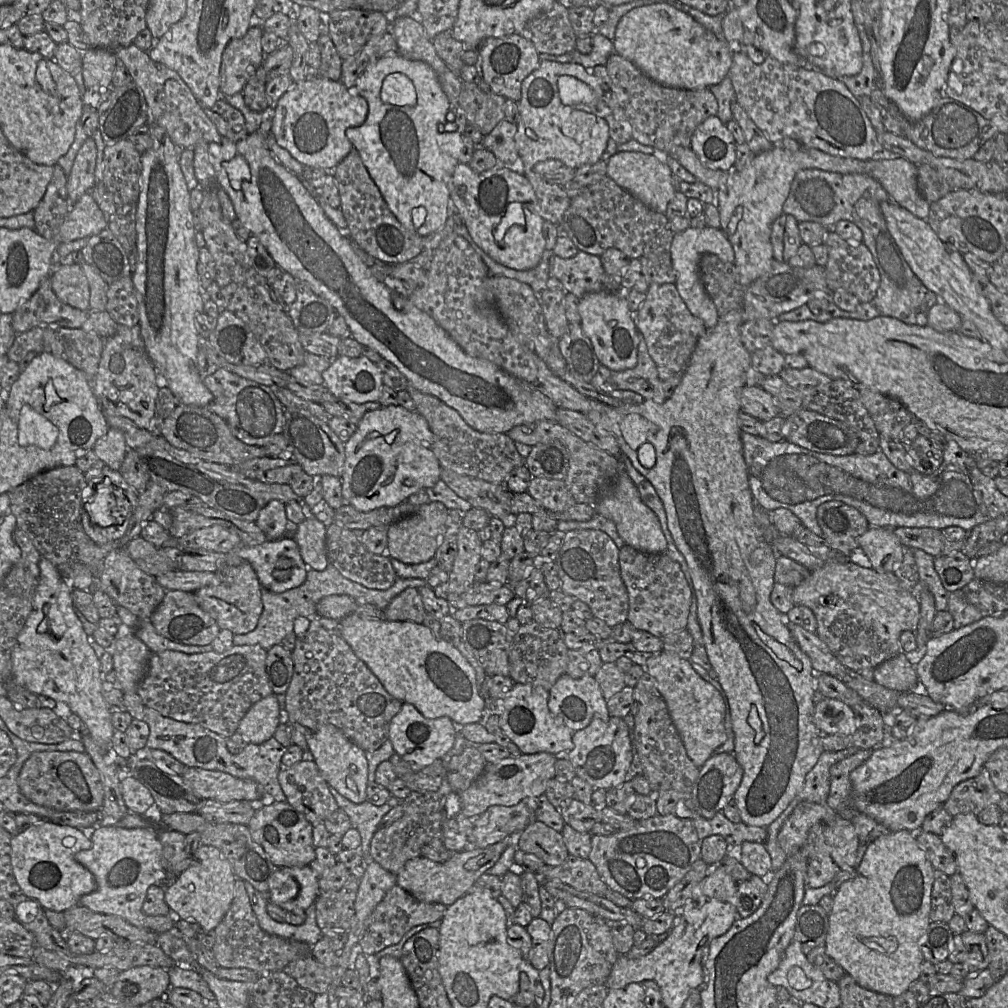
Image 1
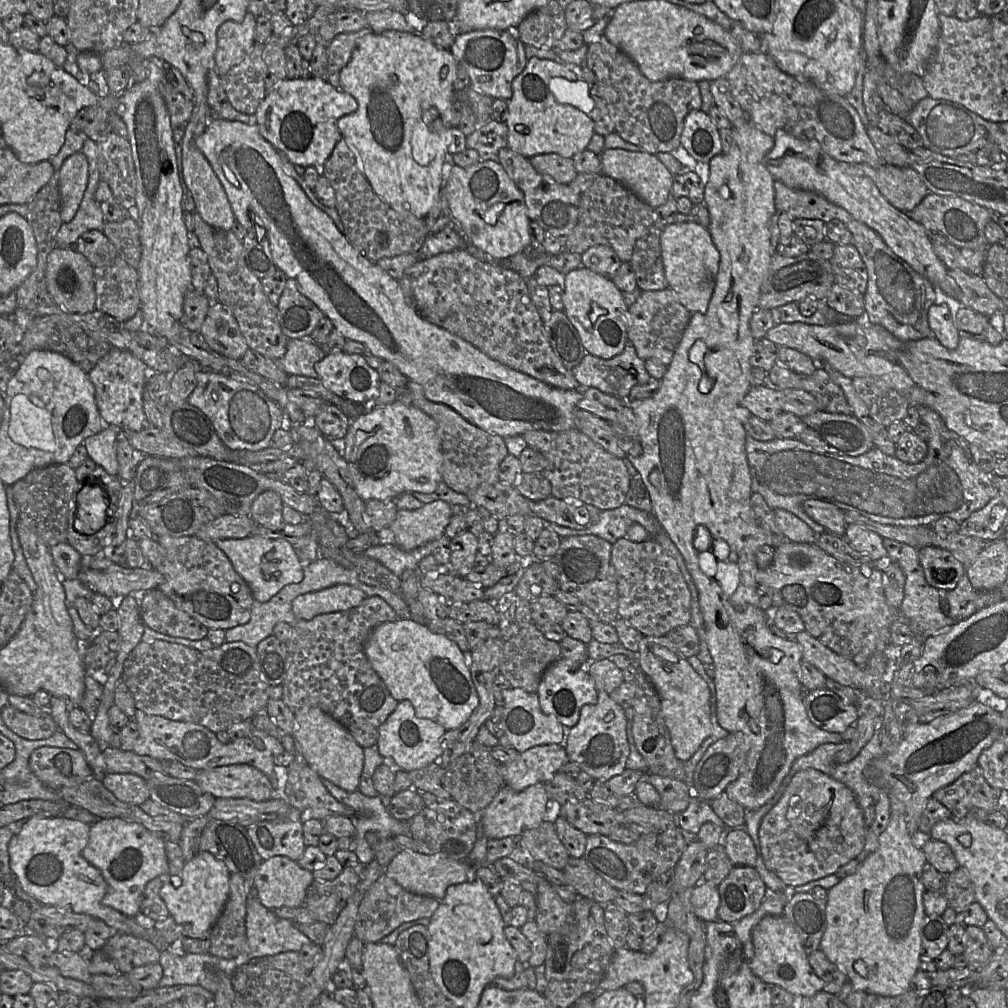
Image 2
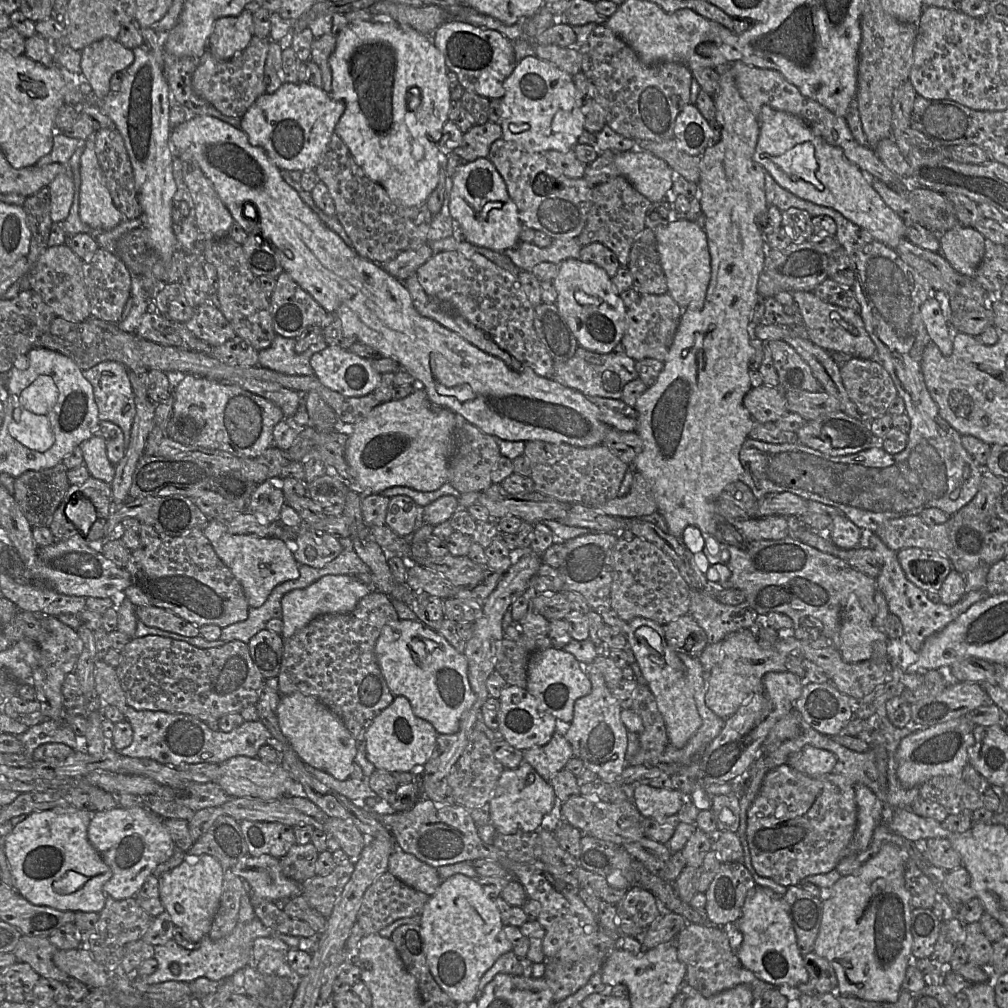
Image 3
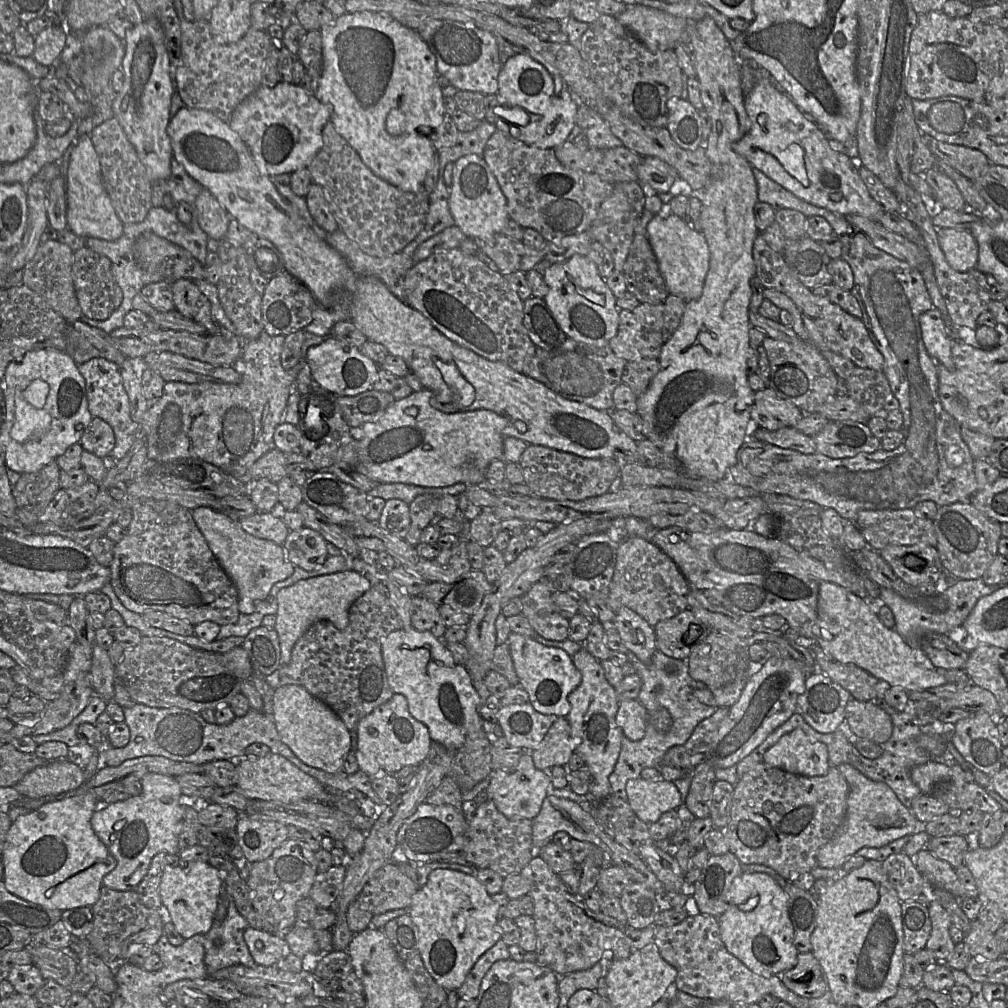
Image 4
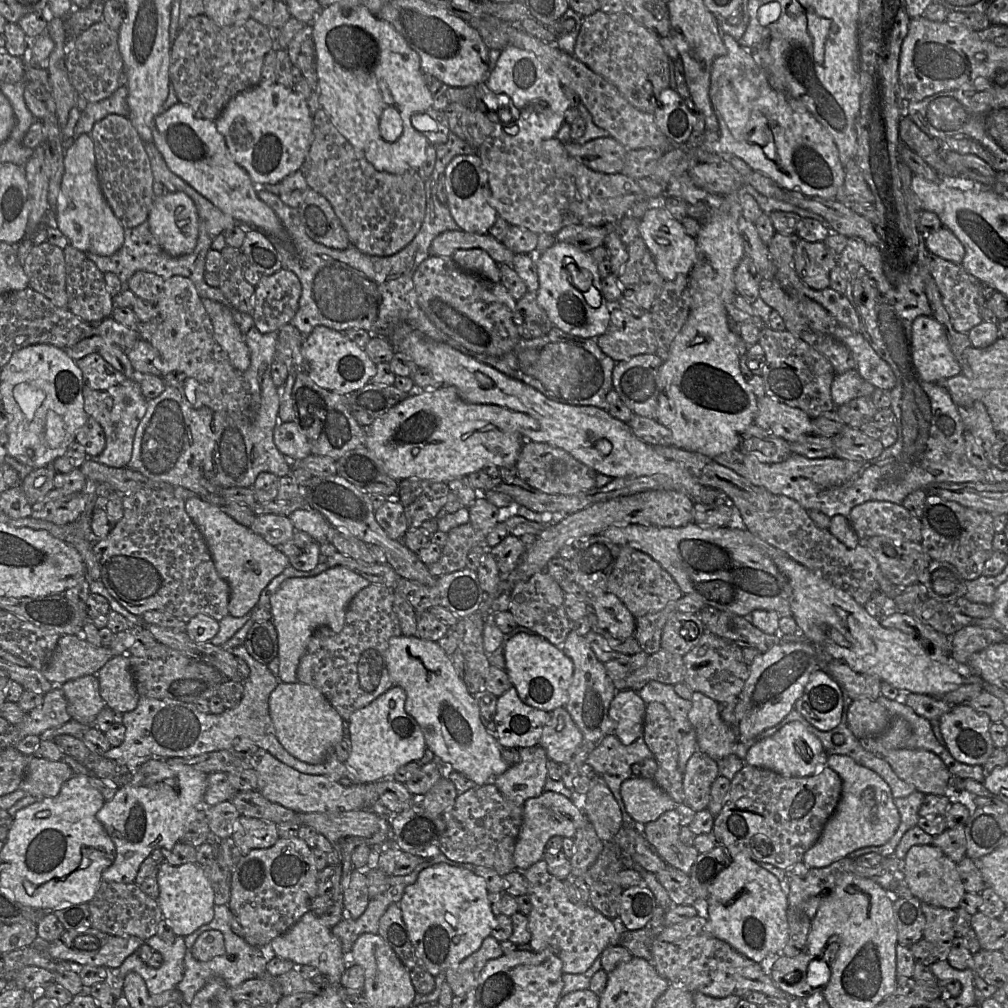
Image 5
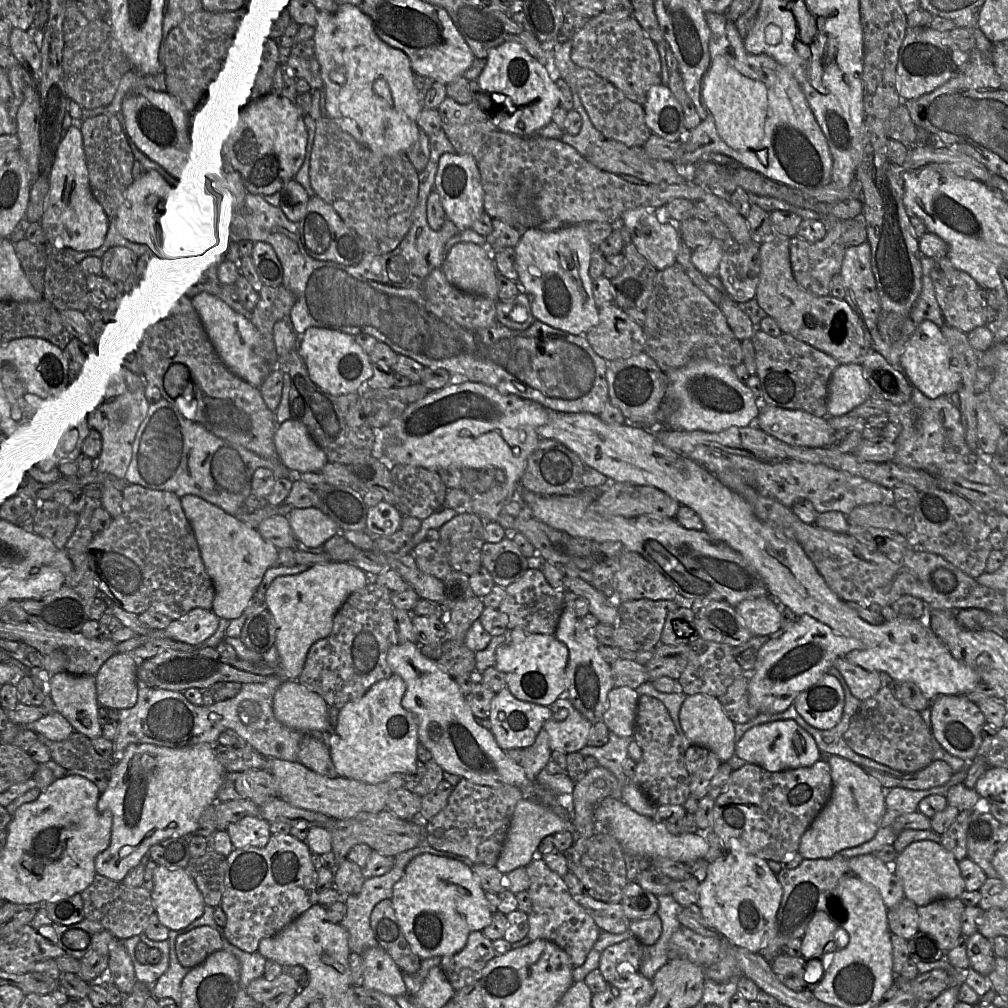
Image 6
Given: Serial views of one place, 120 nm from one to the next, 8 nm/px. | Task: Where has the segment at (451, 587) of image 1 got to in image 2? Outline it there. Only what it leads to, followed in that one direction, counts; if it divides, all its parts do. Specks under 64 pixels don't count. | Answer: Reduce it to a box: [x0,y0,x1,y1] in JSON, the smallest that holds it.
[444,531,478,578]

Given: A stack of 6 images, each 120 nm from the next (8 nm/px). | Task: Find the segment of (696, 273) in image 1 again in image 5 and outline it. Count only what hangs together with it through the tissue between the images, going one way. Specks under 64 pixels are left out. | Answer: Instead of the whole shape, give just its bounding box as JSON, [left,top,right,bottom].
[639,205,698,281]

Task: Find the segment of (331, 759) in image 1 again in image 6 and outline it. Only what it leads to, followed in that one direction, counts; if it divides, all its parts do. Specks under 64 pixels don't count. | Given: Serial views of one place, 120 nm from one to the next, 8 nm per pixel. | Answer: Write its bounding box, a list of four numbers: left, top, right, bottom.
[273,680,329,732]

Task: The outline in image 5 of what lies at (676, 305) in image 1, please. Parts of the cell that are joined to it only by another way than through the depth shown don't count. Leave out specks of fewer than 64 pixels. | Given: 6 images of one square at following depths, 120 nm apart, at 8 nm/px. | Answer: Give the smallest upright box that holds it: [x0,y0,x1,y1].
[596,307,656,362]

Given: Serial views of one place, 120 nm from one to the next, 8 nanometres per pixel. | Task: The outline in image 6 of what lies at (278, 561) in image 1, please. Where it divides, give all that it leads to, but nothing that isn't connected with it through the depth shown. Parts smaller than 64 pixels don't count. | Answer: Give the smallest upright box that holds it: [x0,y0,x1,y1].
[180,494,279,619]

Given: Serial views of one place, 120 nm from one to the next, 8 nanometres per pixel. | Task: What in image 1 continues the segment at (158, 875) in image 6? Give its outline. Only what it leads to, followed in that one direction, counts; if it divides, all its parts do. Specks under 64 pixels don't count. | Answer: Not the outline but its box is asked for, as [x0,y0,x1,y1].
[164,845,236,931]

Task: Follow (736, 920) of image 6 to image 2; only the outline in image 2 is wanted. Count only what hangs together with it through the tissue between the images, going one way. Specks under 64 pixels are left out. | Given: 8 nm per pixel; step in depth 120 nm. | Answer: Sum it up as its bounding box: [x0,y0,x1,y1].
[752,916,824,996]

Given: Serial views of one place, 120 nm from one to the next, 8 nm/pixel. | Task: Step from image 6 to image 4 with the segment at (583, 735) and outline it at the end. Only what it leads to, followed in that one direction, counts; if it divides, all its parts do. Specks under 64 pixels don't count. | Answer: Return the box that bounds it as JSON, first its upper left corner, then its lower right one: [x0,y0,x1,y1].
[525,717,576,772]

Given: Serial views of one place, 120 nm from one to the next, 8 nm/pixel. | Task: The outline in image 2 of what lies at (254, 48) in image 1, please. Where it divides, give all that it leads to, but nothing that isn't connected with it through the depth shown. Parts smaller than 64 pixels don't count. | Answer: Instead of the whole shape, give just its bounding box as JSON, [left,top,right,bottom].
[214,12,256,76]

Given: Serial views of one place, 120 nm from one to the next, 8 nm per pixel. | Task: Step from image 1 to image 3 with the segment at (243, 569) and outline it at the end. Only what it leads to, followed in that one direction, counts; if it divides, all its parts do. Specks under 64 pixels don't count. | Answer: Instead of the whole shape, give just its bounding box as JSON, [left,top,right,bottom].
[123,524,250,628]

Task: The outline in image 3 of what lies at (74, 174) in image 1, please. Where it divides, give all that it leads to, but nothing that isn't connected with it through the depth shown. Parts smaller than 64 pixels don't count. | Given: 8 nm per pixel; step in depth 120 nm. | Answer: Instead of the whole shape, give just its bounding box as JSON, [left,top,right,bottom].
[48,167,74,223]

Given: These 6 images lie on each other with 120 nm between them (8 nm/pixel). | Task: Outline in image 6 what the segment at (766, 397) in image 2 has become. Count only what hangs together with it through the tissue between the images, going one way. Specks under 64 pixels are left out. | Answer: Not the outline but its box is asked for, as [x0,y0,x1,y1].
[755,405,835,447]

